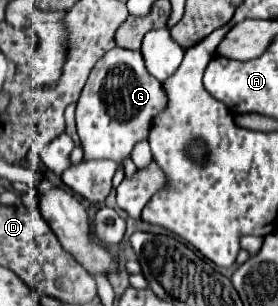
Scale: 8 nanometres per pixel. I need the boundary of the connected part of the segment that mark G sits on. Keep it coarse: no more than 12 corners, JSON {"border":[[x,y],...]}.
{"border":[[110,49],[76,103],[84,159],[122,165],[166,107],[140,51]]}

